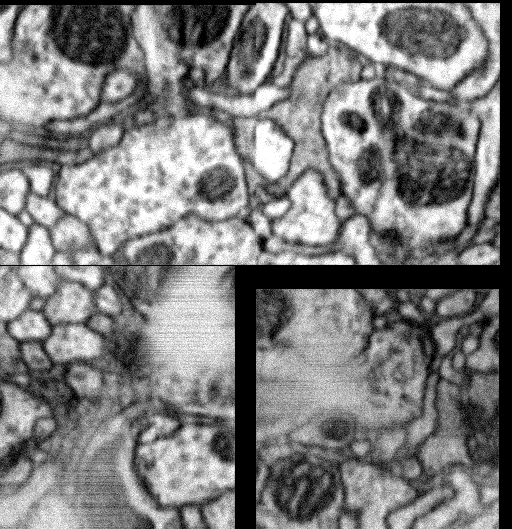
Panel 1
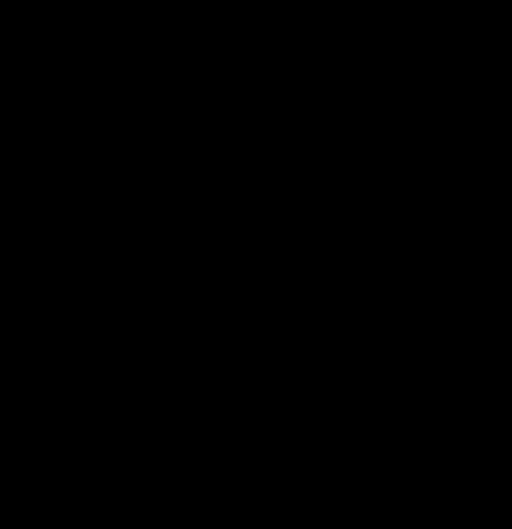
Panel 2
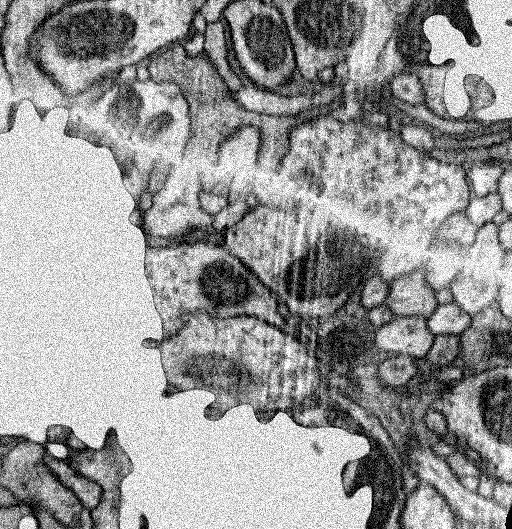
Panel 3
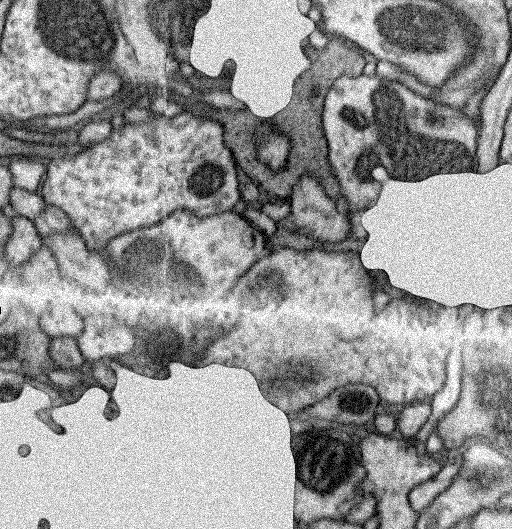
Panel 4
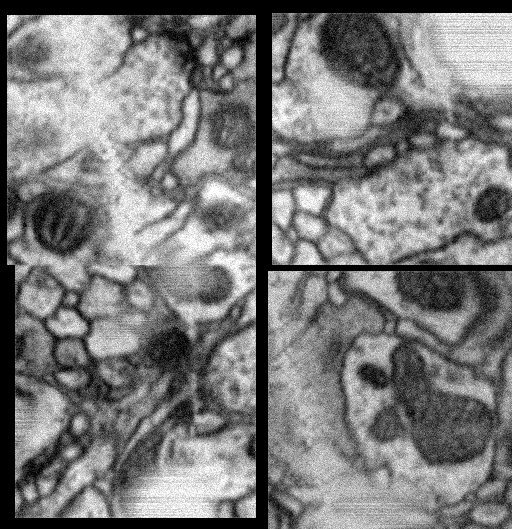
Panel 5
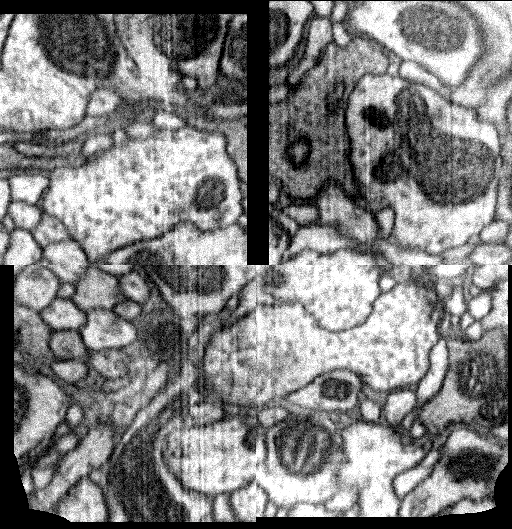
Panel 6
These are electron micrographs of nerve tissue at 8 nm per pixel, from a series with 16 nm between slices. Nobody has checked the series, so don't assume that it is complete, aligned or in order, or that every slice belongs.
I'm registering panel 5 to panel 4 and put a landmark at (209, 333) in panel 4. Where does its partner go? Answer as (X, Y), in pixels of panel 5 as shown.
(215, 336)

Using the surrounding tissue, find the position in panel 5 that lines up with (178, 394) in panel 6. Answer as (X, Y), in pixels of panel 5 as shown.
(181, 402)

